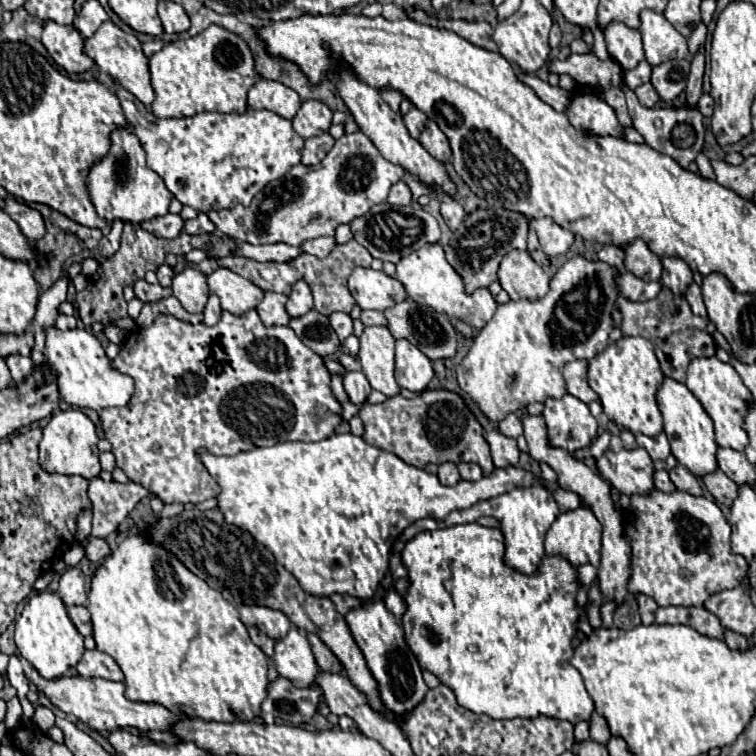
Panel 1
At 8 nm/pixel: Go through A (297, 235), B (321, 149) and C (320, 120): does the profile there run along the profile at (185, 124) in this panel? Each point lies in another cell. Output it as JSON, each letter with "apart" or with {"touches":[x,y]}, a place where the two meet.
{"A":{"touches":[251,200]},"B":{"touches":[302,151]},"C":{"touches":[296,131]}}

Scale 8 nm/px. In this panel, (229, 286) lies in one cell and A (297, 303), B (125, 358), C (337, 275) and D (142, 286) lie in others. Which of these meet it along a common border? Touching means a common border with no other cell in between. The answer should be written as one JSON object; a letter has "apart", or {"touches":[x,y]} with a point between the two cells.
{"A":"apart","B":{"touches":[237,314]},"C":{"touches":[242,276]},"D":"apart"}

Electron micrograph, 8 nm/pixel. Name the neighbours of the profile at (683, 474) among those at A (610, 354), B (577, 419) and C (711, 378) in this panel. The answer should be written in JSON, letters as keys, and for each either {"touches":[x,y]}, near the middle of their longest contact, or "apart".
{"A":"apart","B":"apart","C":"apart"}

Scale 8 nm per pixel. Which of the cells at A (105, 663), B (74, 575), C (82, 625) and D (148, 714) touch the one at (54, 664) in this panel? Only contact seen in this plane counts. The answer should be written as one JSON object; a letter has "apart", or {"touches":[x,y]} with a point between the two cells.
{"A":{"touches":[80,658]},"B":{"touches":[62,600]},"C":{"touches":[74,623]},"D":{"touches":[44,676]}}

